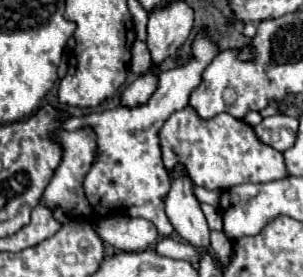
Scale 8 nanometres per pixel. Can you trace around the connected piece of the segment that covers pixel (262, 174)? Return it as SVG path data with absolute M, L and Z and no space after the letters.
M187 105L185 109L173 113L163 127L159 129L159 145L161 145L161 155L163 155L163 165L167 171L171 171L173 167L181 165L183 175L187 175L191 179L191 183L201 185L205 189L229 189L233 185L239 183L267 183L267 181L275 181L281 179L283 175L287 175L285 171L285 163L283 163L283 155L279 151L275 151L273 147L265 145L257 135L255 129L251 125L247 125L241 119L231 117L229 113L219 113L211 119L201 119L197 115L197 111Z

